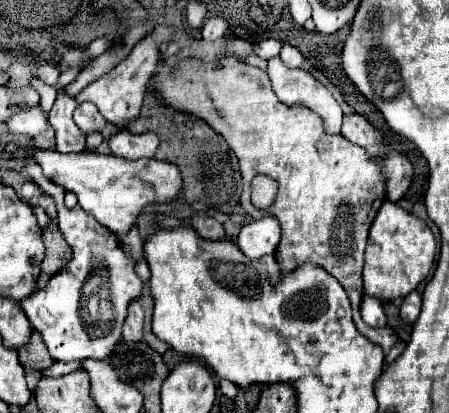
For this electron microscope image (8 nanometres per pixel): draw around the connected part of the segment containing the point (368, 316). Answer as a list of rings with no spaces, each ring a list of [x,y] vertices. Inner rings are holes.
[[[367,295],[363,297],[361,317],[363,317],[363,321],[365,321],[367,325],[371,325],[371,327],[379,327],[379,329],[387,327],[387,317],[385,317],[385,313],[383,313],[383,307],[381,307],[381,303],[375,301],[373,297],[367,297]]]

